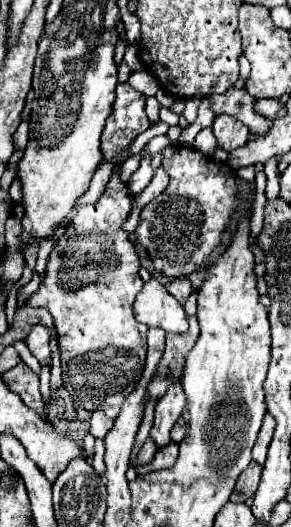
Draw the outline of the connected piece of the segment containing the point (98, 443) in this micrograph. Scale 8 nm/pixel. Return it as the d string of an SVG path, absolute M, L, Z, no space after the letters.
M96 439L95 440L95 453L92 460L92 466L94 467L96 473L101 477L105 476L105 463L104 463L104 441L103 439Z

